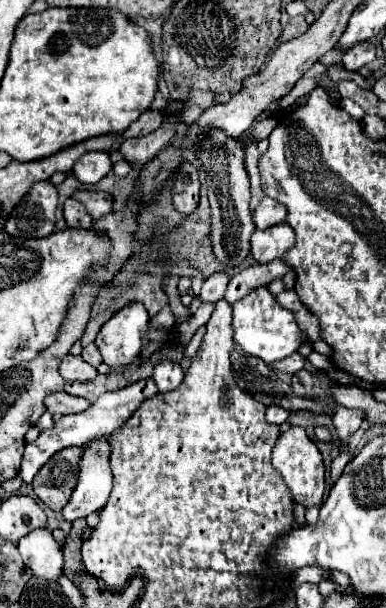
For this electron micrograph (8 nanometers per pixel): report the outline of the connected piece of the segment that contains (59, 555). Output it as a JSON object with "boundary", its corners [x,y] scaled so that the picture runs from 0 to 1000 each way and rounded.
{"boundary":[[[96,870],[91,877],[60,883],[44,900],[91,949],[142,956],[163,946],[163,906],[127,870]]]}

